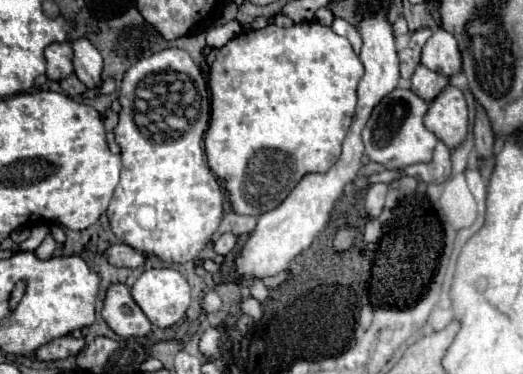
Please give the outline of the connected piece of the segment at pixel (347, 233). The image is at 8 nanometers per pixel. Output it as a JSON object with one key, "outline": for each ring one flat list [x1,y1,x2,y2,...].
{"outline":[[342,228,342,230,338,230,338,234,336,234,336,238,334,238,334,248,336,248,336,250,346,250,346,248,350,248,352,242,354,242,354,236,356,236,356,230,352,230,352,228]]}

